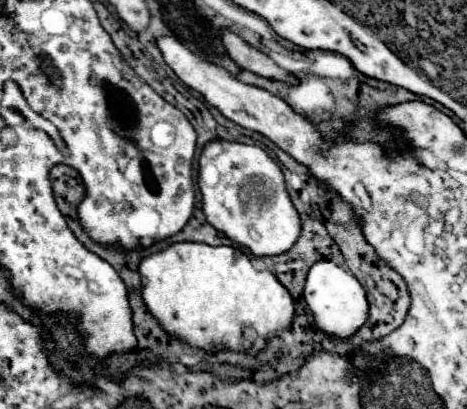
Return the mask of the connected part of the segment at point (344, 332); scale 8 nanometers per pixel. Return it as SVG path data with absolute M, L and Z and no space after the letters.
M320 260L310 268L304 286L304 300L314 316L316 328L332 340L350 340L368 320L368 302L362 284L330 260Z

